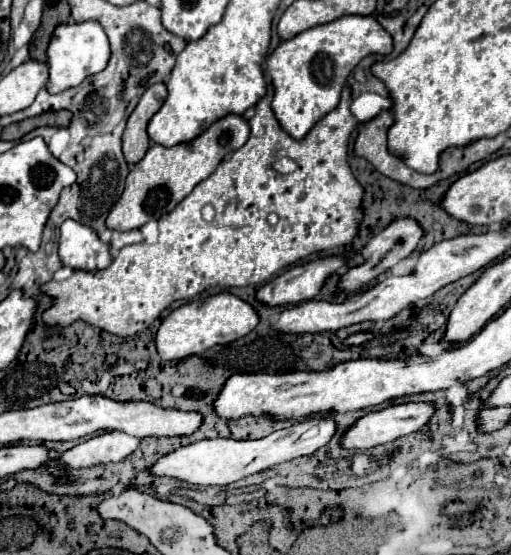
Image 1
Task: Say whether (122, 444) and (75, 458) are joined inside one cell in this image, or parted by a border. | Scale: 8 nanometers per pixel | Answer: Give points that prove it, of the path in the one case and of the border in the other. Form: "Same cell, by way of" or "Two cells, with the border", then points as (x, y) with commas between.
Same cell, by way of (92, 447)

